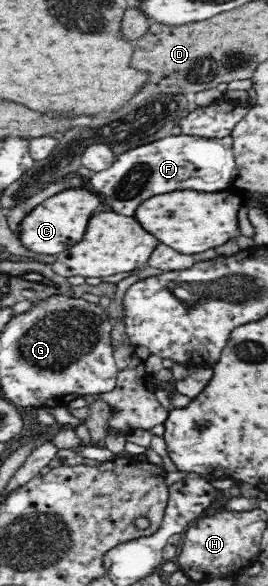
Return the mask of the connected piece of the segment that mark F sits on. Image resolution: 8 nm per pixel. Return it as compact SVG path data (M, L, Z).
M181 134L126 149L116 155L112 167L94 173L87 182L94 192L102 193L102 203L109 205L114 213L134 216L136 207L154 195L176 190L206 193L230 190L236 171L232 135L204 139Z

